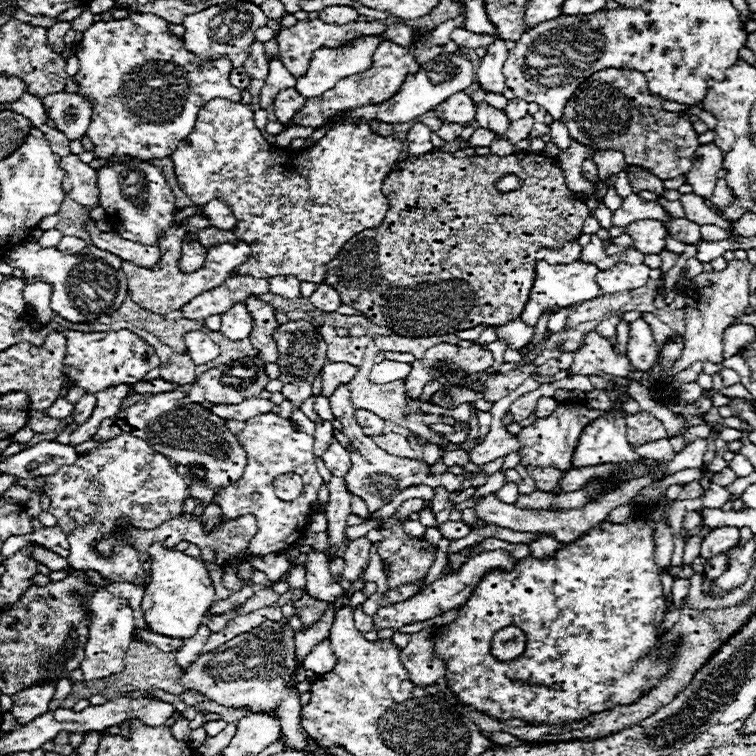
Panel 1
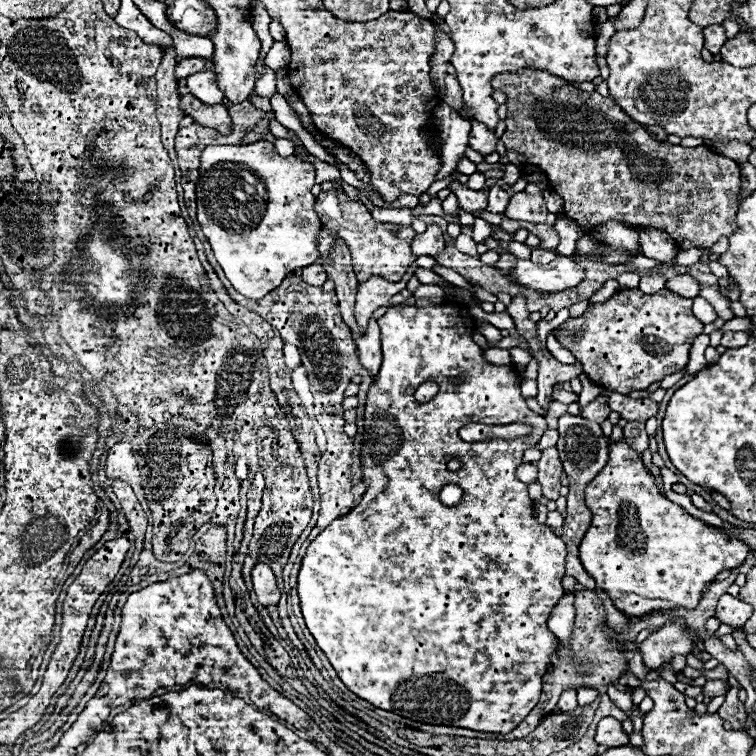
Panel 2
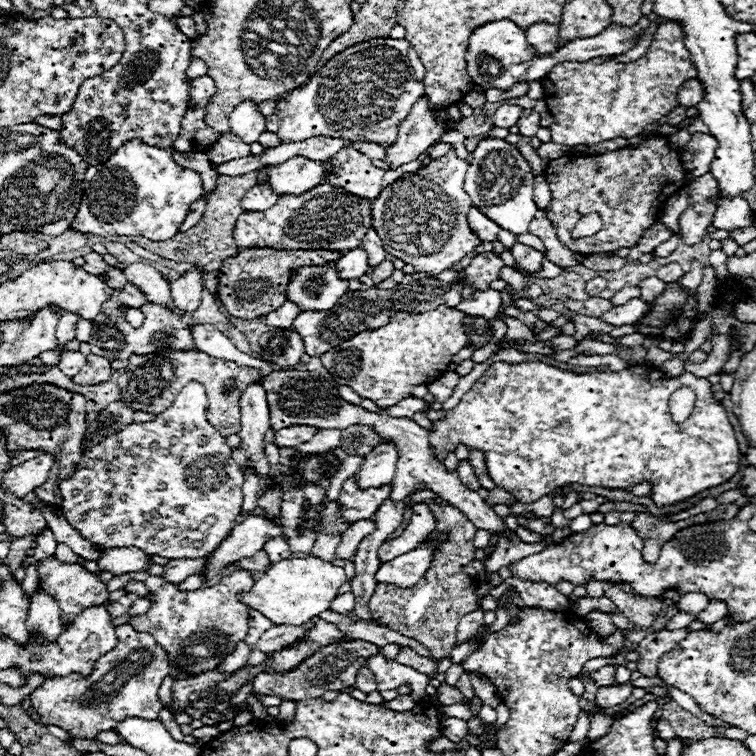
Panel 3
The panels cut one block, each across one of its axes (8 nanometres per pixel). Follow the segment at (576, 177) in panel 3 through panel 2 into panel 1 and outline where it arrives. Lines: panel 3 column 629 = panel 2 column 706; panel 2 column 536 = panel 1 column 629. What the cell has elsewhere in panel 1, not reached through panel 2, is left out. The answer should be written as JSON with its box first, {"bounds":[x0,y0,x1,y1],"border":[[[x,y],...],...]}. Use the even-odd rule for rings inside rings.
{"bounds":[562,70,700,180],"border":[[[600,70],[600,74],[592,74],[578,88],[576,94],[566,102],[562,122],[566,124],[570,138],[588,146],[590,150],[618,150],[624,154],[628,166],[640,166],[650,170],[660,180],[670,180],[680,174],[686,174],[692,168],[692,154],[700,146],[698,134],[692,128],[688,116],[680,116],[676,112],[666,112],[662,108],[662,98],[648,92],[646,78],[640,72],[632,70]]]}

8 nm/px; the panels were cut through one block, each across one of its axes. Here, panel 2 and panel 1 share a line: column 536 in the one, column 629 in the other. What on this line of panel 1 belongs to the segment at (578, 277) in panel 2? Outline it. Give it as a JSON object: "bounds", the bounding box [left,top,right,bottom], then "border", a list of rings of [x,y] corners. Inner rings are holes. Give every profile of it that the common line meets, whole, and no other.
{"bounds":[598,264,650,294],"border":[[[616,264],[608,270],[602,270],[598,274],[598,286],[606,294],[634,290],[640,286],[646,286],[650,280],[650,268],[646,264]]]}

